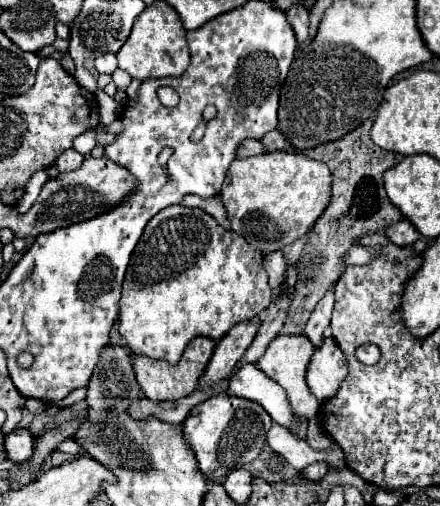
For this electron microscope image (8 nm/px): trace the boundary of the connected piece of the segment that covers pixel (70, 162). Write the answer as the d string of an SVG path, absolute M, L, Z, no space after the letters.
M70 148L70 150L64 150L64 152L60 154L60 158L56 160L56 168L58 168L60 172L76 170L76 168L82 164L82 160L84 160L84 156L82 156L80 152L76 152L74 148Z

